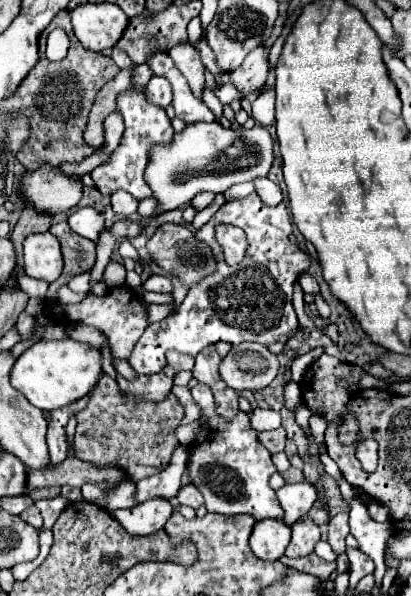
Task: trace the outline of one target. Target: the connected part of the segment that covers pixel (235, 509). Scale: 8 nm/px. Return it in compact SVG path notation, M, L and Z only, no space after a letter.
M197 384L191 392L195 402L203 408L203 414L199 418L201 430L191 446L189 474L191 482L205 496L207 512L221 516L251 514L255 520L283 520L283 508L275 496L275 490L269 486L269 476L277 470L271 462L269 450L257 440L257 432L251 428L249 416L239 412L231 422L227 422L215 414L213 394L207 384Z

